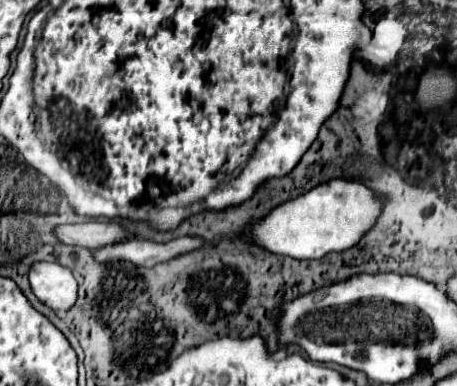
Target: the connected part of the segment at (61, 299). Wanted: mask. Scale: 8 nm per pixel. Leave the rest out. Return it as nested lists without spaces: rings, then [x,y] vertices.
[[[33,262],[29,284],[33,294],[53,310],[69,310],[75,304],[77,282],[71,270],[57,262]]]

